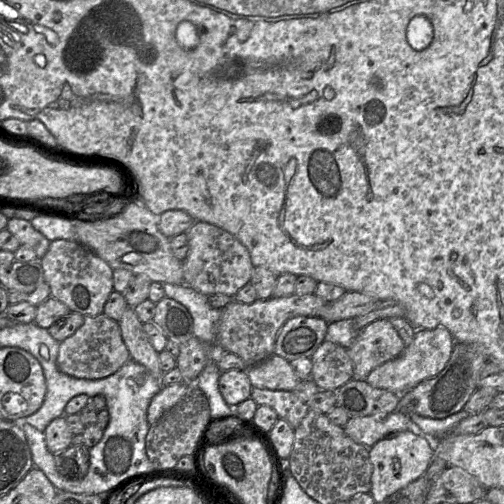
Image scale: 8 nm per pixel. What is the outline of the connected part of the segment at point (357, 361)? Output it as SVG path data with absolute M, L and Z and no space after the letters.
M387 318L378 319L359 331L348 350L353 362L353 379L365 380L376 367L398 357L405 349L404 342Z

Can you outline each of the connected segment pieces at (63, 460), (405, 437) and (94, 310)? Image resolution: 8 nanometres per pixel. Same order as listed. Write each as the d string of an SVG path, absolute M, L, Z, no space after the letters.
M71 445L68 448L55 452L54 461L56 470L69 480L83 479L89 469L89 448L85 445Z
M403 431L392 438L384 438L369 448L372 464L370 494L375 503L403 489L421 477L435 457L435 442L423 434Z
M55 240L40 260L44 280L51 289L51 297L65 304L71 312L83 316L104 313L104 305L113 289L113 269L90 249L76 240Z

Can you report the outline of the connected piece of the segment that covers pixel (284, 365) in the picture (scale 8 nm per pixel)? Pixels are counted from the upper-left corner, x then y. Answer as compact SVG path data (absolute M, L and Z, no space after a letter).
M275 354L250 366L246 373L252 387L260 389L293 391L300 381L290 363Z

